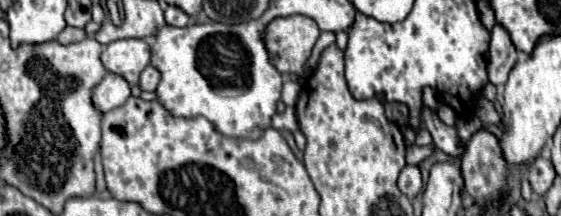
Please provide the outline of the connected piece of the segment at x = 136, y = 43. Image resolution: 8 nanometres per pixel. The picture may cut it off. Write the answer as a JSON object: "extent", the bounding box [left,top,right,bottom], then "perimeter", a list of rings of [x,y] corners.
{"extent":[102,38,150,84],"perimeter":[[[140,38],[114,40],[104,46],[102,64],[106,70],[122,74],[130,84],[136,84],[140,72],[150,64],[150,46]]]}

